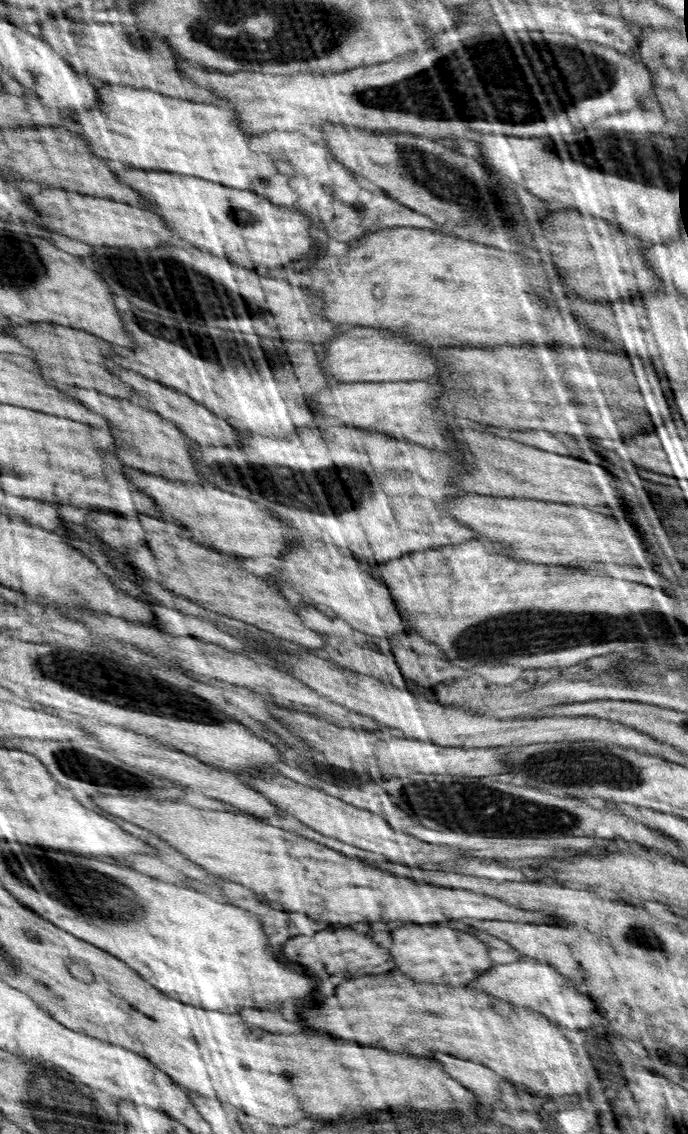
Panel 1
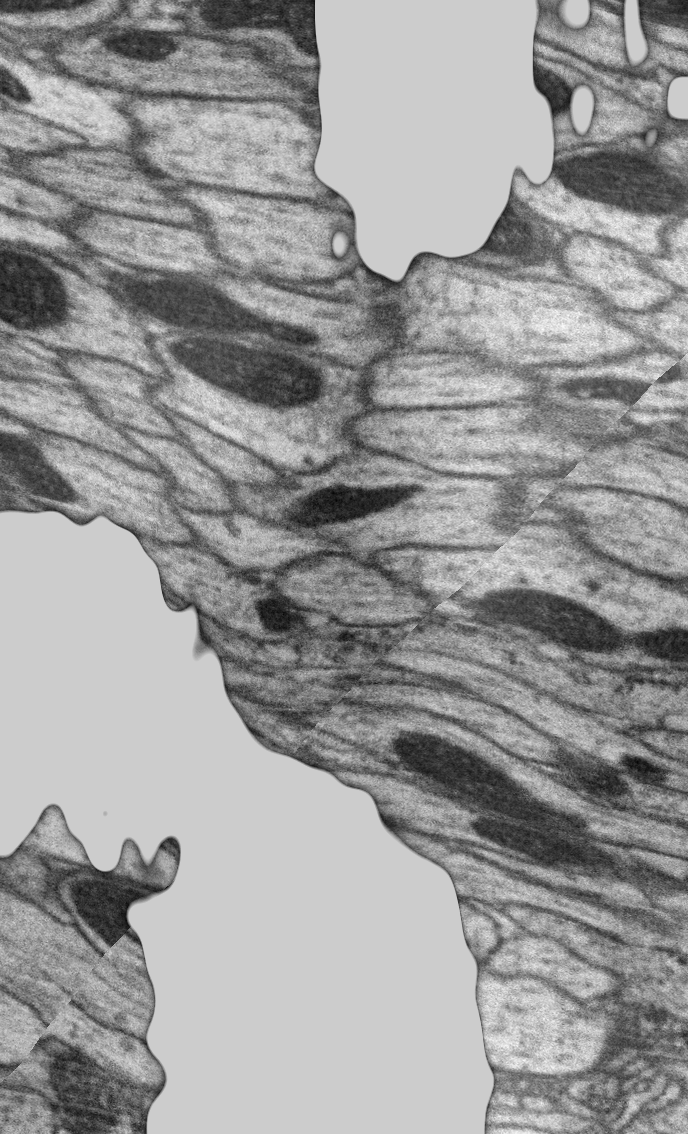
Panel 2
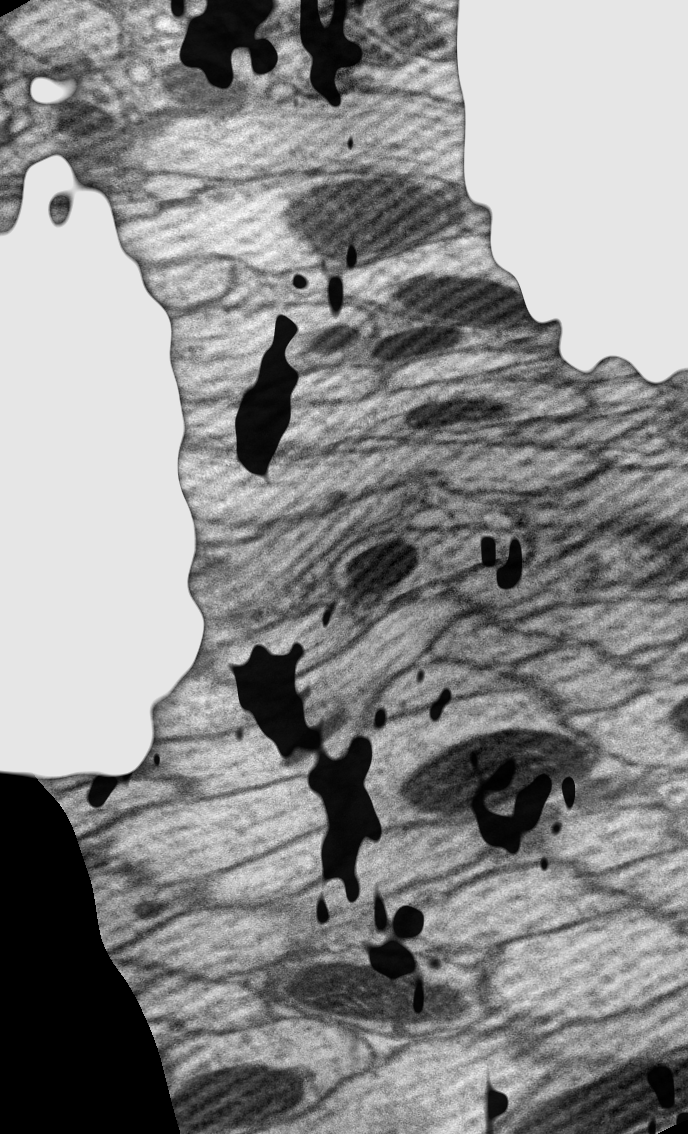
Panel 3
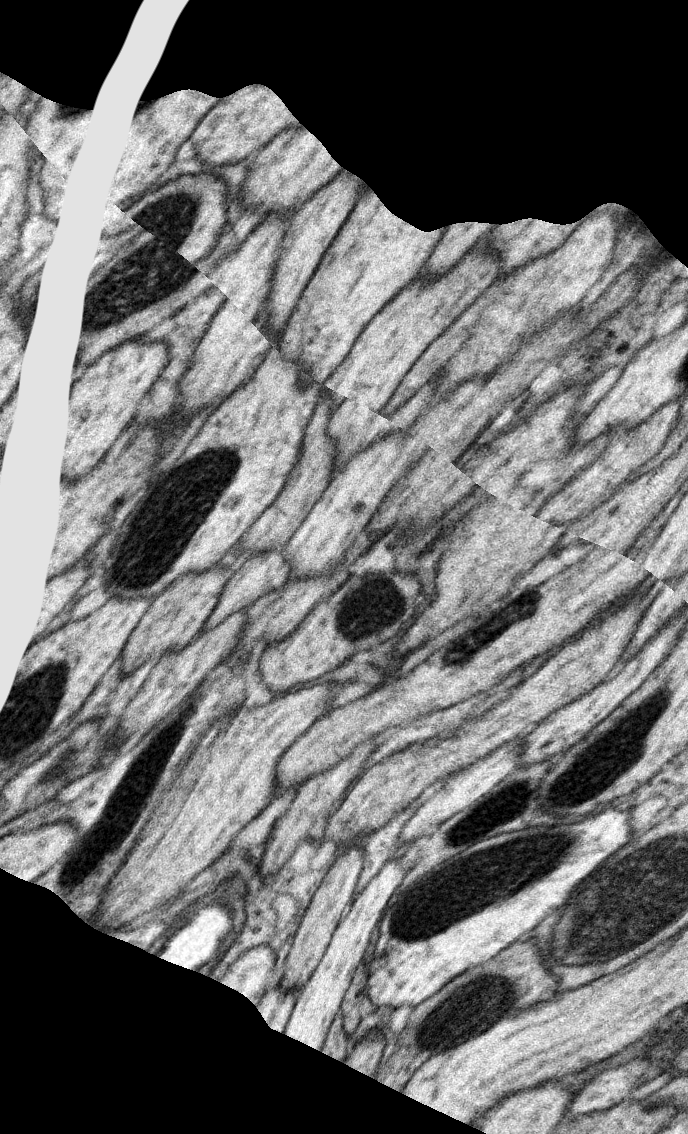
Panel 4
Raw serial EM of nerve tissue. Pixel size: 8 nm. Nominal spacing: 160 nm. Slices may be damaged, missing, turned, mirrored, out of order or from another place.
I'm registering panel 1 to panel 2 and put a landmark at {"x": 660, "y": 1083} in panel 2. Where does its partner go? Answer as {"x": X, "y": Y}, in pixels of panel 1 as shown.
{"x": 680, "y": 1112}

